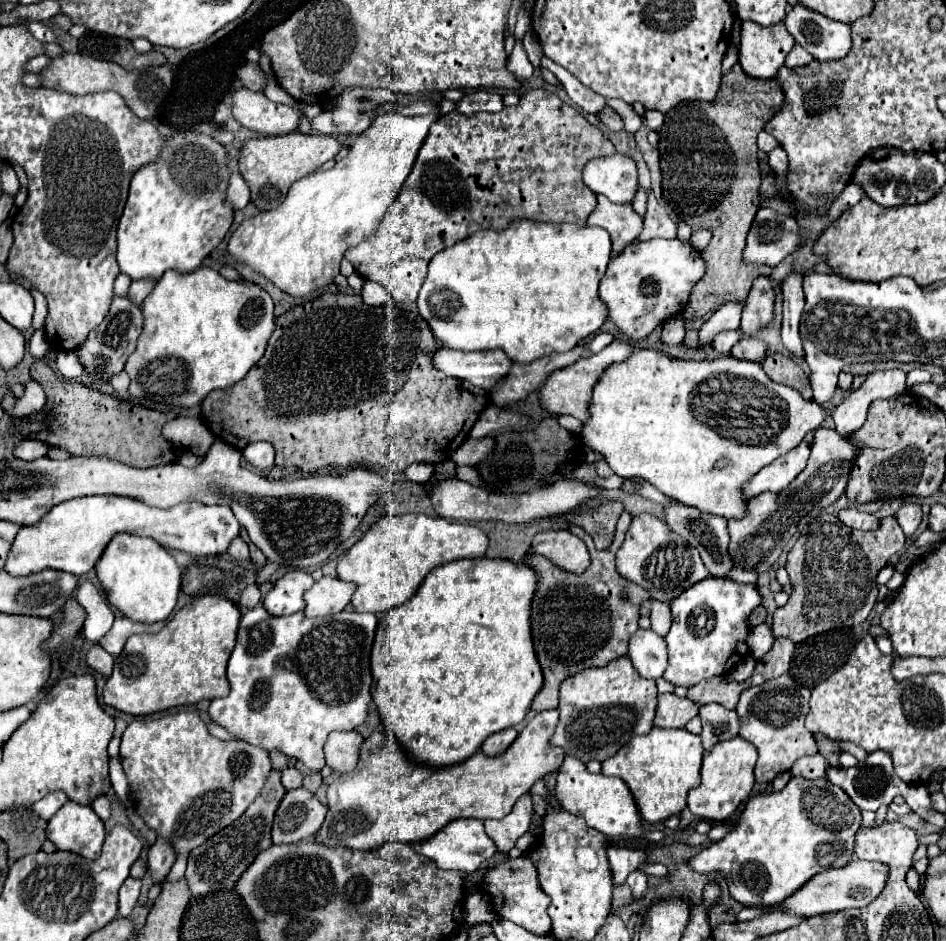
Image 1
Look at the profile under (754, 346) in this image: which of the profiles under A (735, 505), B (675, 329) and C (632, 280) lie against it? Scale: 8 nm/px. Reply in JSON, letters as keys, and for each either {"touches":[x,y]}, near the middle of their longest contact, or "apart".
{"A":{"touches":[746,359]},"B":"apart","C":"apart"}

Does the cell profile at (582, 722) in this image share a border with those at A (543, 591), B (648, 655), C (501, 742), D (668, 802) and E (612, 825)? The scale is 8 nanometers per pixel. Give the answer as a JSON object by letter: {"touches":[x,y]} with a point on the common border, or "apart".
{"A":{"touches":[581,671]},"B":{"touches":[637,671]},"C":"apart","D":{"touches":[627,743]},"E":{"touches":[576,758]}}

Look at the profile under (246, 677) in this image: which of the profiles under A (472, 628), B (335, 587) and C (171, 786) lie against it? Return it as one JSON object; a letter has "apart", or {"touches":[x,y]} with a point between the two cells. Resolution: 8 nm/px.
{"A":{"touches":[369,660]},"B":{"touches":[320,616]},"C":{"touches":[253,745]}}

